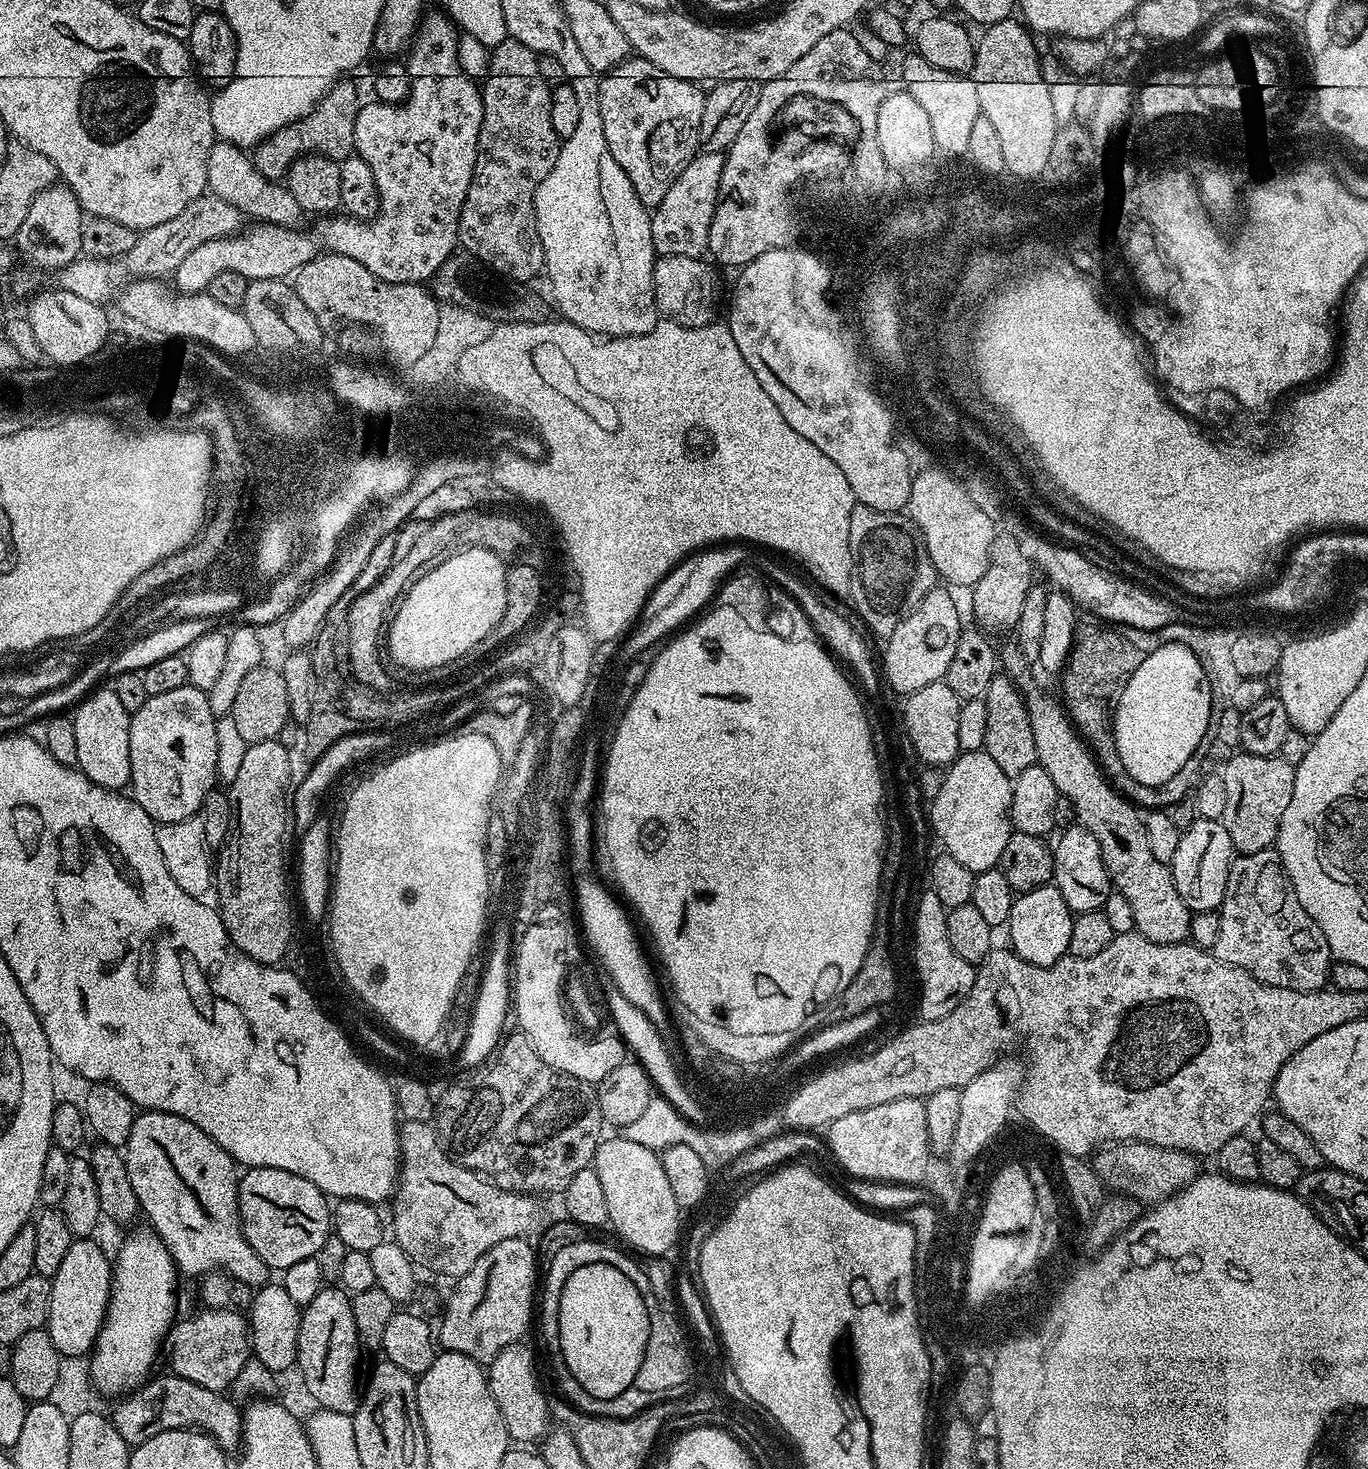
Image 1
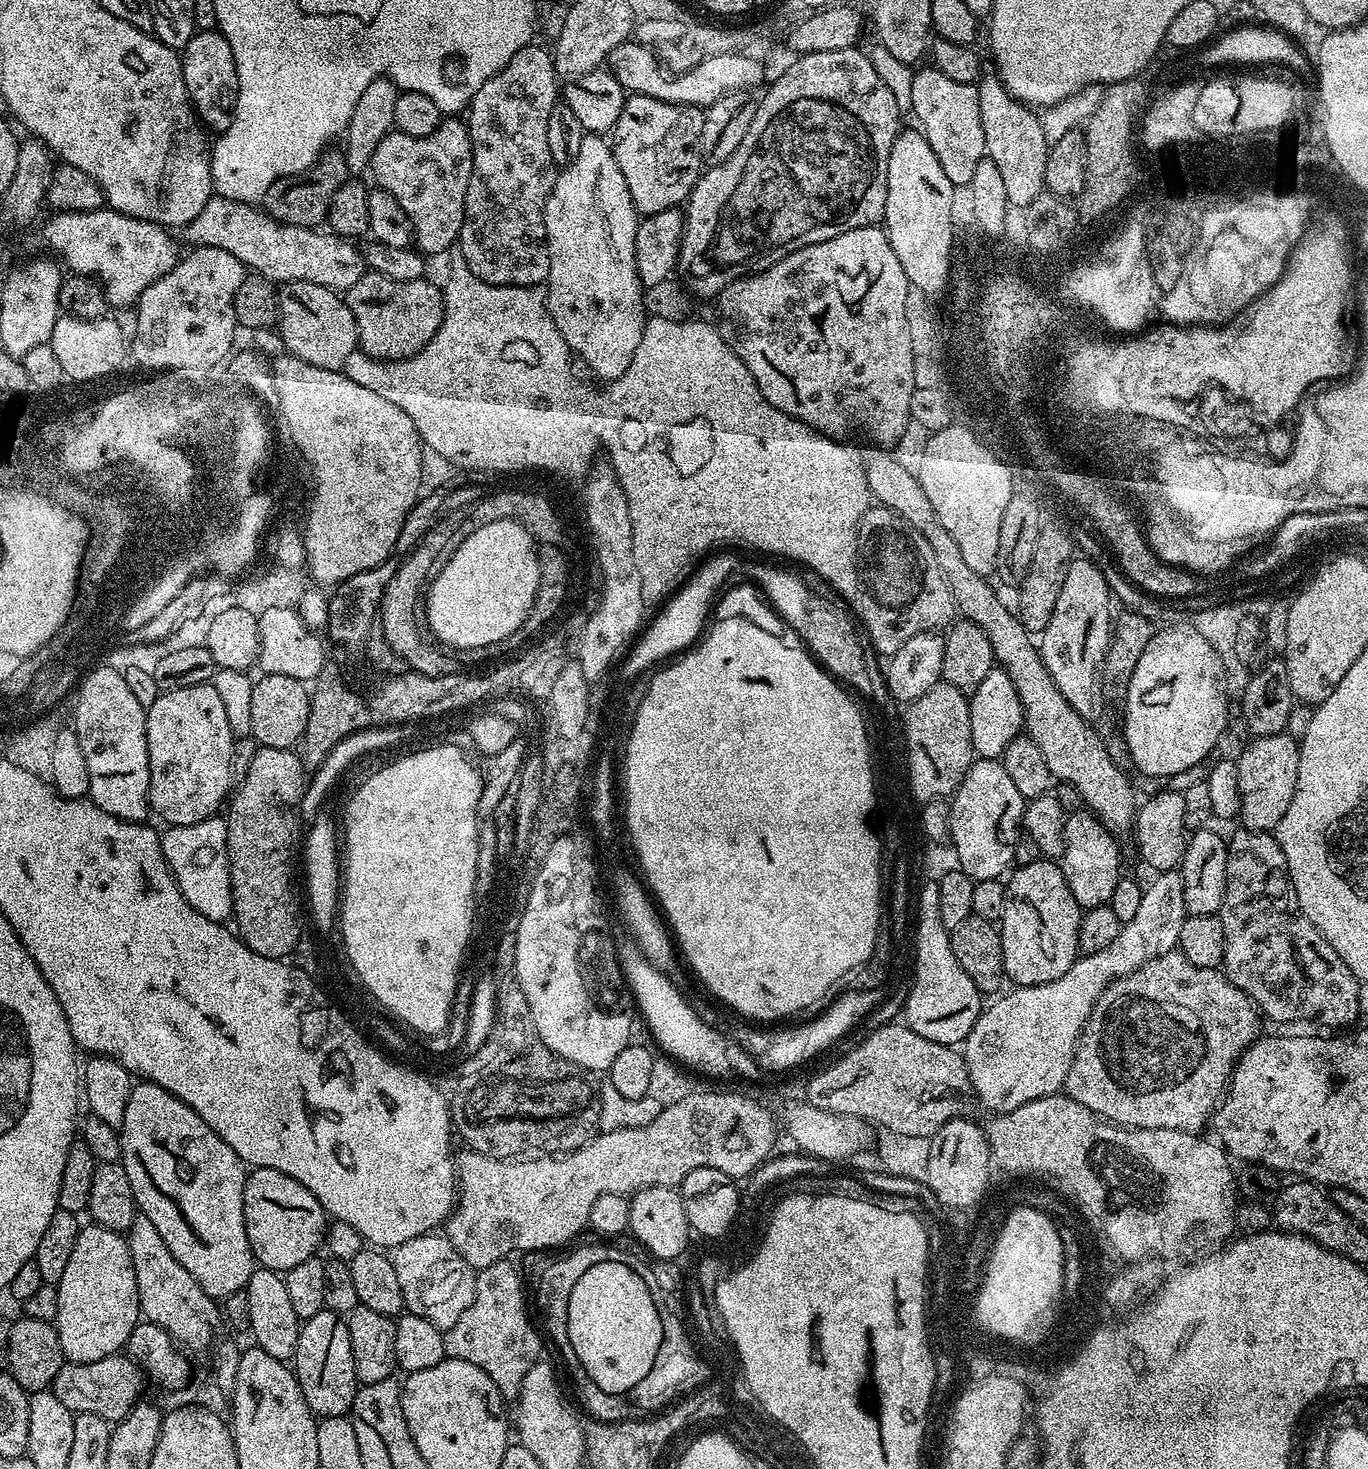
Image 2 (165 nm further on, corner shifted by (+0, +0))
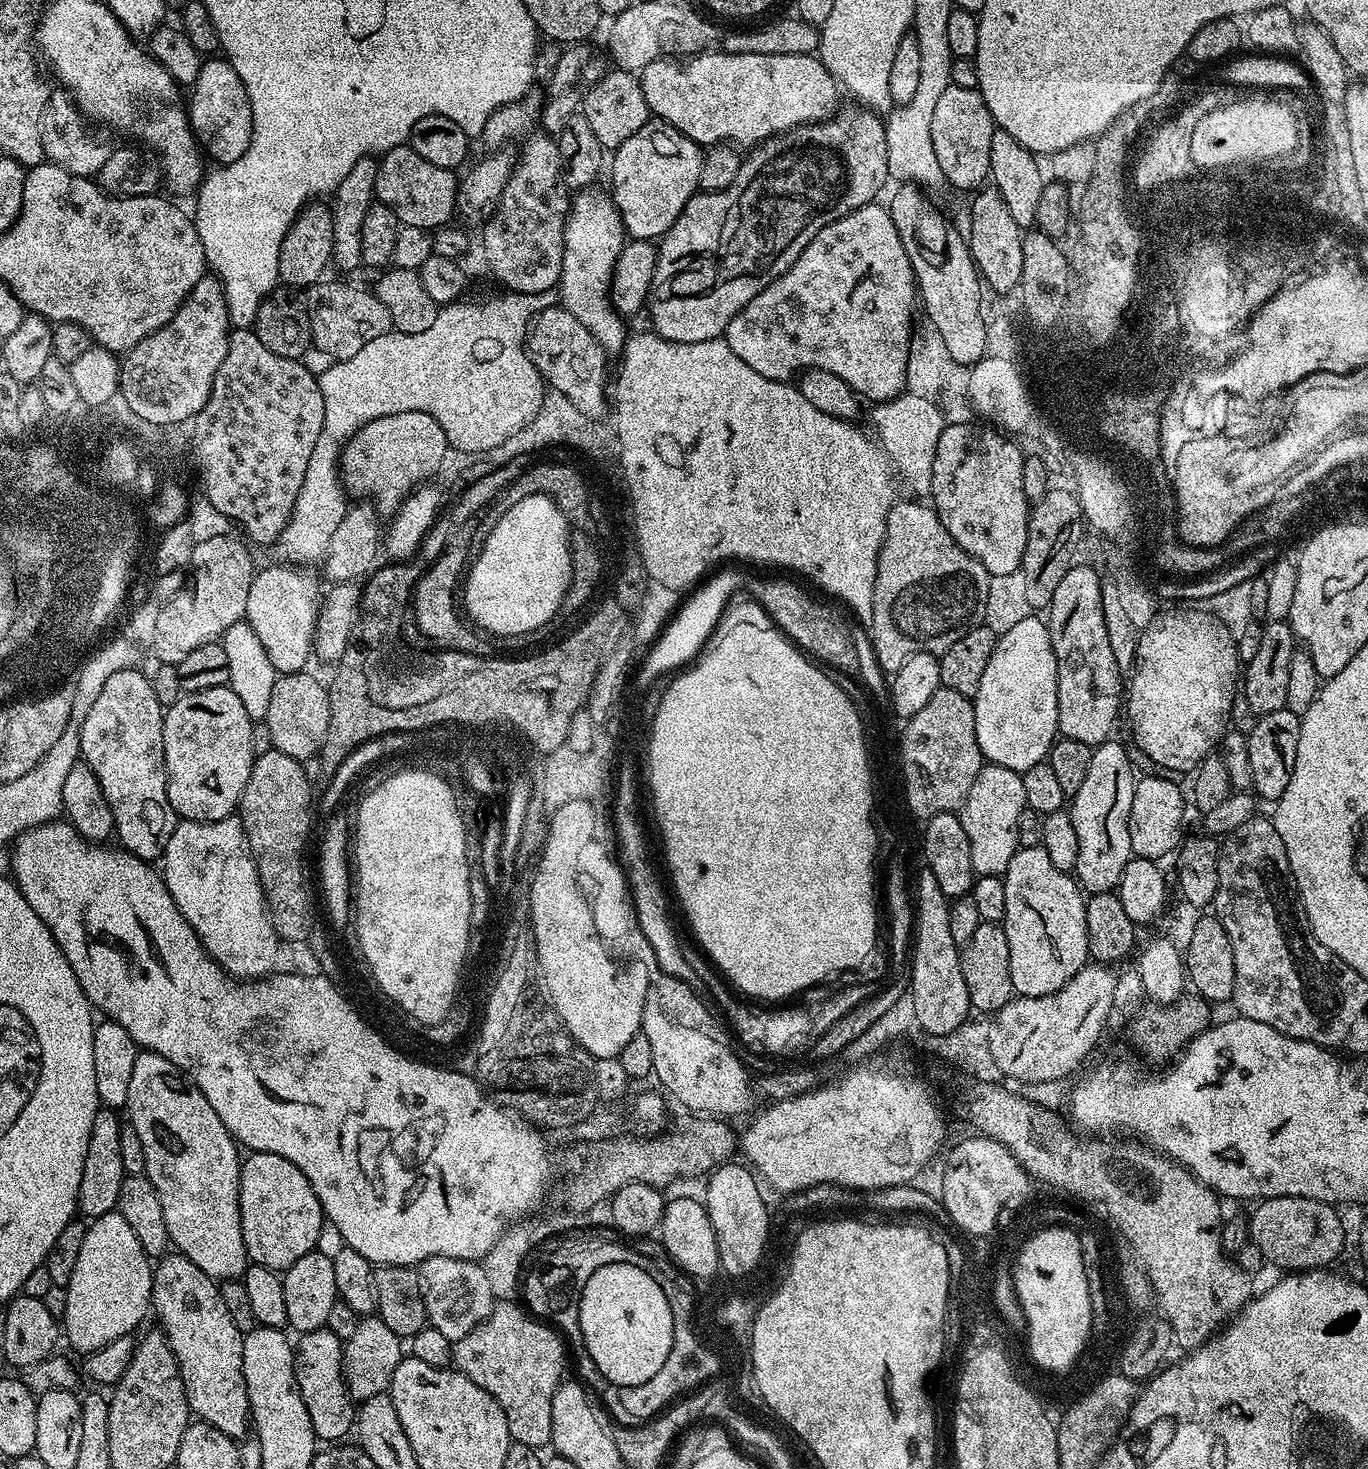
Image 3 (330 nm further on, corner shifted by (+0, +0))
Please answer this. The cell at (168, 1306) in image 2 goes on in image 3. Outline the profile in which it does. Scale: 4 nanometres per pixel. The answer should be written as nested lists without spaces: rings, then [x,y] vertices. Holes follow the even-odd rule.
[[[165,1255],[152,1274],[151,1311],[160,1319],[159,1327],[177,1360],[191,1415],[222,1430],[222,1434],[240,1438],[250,1428],[246,1378],[242,1374],[244,1333],[234,1326],[234,1318],[222,1302],[220,1284],[202,1274],[190,1258]]]

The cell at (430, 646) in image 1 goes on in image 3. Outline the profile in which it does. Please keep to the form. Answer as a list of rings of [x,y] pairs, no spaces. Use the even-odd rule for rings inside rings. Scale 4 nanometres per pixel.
[[[549,496],[522,498],[522,502],[514,502],[505,510],[502,518],[498,518],[496,525],[484,537],[482,547],[475,553],[466,572],[468,581],[464,584],[463,611],[477,629],[496,638],[513,638],[540,628],[554,618],[568,593],[572,577],[572,542],[568,528],[568,517]]]

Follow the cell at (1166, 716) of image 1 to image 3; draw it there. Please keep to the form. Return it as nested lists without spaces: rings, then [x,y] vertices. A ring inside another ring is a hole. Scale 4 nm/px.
[[[1172,612],[1172,616],[1160,616],[1148,628],[1148,636],[1140,644],[1140,668],[1136,668],[1132,708],[1126,719],[1132,723],[1135,747],[1141,748],[1158,766],[1187,773],[1213,755],[1212,747],[1223,741],[1232,703],[1238,700],[1238,677],[1242,672],[1242,656],[1240,660],[1236,644],[1237,637],[1220,628],[1218,617],[1200,616],[1200,612]]]

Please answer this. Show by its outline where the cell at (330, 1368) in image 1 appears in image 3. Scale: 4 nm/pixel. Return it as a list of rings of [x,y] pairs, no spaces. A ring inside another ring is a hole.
[[[328,1327],[303,1333],[295,1341],[296,1381],[306,1402],[306,1414],[314,1426],[314,1434],[320,1442],[340,1442],[356,1424],[357,1409],[344,1384],[344,1345]],[[300,1340],[300,1341],[299,1341]],[[353,1407],[353,1408],[352,1408]],[[344,1436],[344,1437],[343,1437]],[[328,1440],[328,1441],[324,1441]]]

